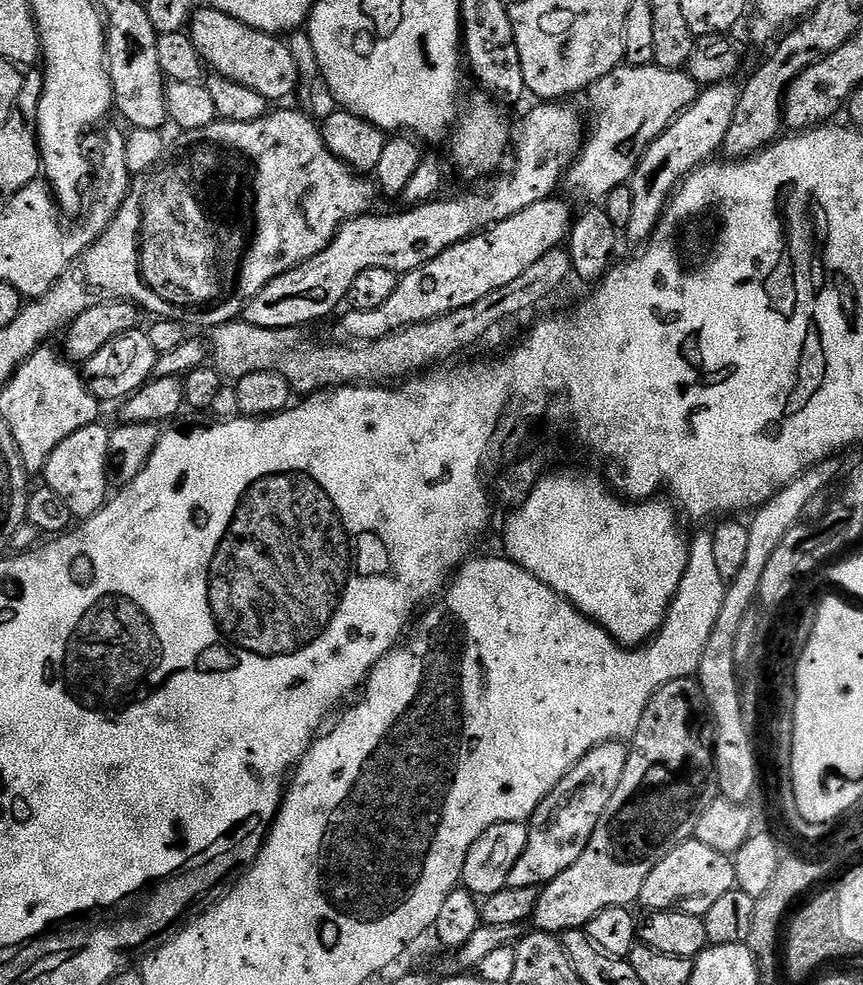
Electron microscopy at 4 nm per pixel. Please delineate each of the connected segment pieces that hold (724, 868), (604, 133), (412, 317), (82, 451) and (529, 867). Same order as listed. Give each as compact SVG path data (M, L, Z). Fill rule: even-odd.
M693 838L670 850L670 854L666 854L666 858L650 870L650 878L646 878L646 886L642 886L639 903L654 912L685 912L704 917L706 910L710 910L722 894L735 887L736 865L733 857L718 854L718 850Z
M656 63L637 68L621 66L606 74L606 78L602 78L597 84L593 84L590 89L592 124L590 120L590 131L587 133L584 148L580 151L575 164L568 170L567 195L588 200L584 202L600 202L610 194L610 190L625 187L631 181L650 142L654 142L654 138L662 135L700 97L701 91L701 85L697 84L696 79L687 70L659 68Z
M553 198L534 202L518 214L506 218L491 228L476 233L468 240L450 246L438 258L400 276L390 299L374 310L348 310L336 324L336 332L344 342L367 342L388 336L400 328L421 324L439 316L474 306L478 298L486 298L502 286L510 286L514 278L526 274L542 254L561 247L572 235L574 212L567 199Z
M104 422L82 426L75 434L70 434L63 442L54 446L54 454L46 462L42 473L43 483L54 494L66 501L66 507L77 521L90 519L102 505L110 499L108 483L108 451L110 450L110 428Z
M623 743L599 744L565 774L527 821L526 850L522 850L522 858L518 858L514 870L510 870L509 885L536 886L553 880L582 858L582 850L586 850L594 826L598 826L598 818L602 818L602 810L606 810L610 798L614 798L614 790L618 790L627 761L628 748Z

